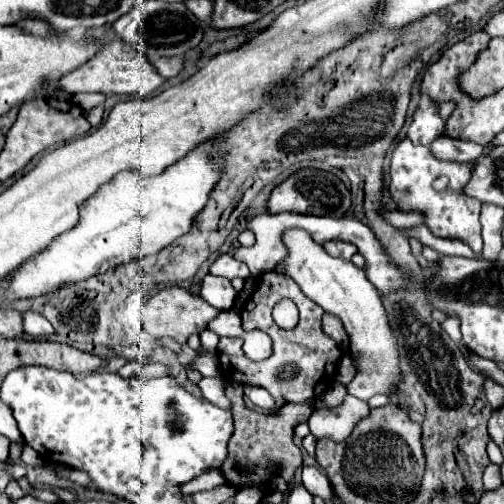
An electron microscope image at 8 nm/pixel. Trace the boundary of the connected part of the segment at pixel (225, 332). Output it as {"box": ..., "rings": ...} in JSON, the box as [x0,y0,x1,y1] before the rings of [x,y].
{"box":[207,310,243,336],"rings":[[[227,310],[227,312],[219,312],[217,318],[213,318],[207,328],[211,332],[215,332],[217,336],[243,336],[243,328],[241,328],[241,316],[237,310]]]}

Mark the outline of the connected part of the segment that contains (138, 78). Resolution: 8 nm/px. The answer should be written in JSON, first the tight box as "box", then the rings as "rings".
{"box":[59,40,165,96],"rings":[[[121,40],[105,42],[103,48],[85,64],[79,68],[67,72],[59,80],[59,88],[69,92],[69,94],[79,94],[79,92],[103,92],[103,94],[141,94],[149,96],[157,88],[165,84],[163,76],[159,76],[151,64],[147,62],[145,56],[141,56],[131,44],[125,44]]]}

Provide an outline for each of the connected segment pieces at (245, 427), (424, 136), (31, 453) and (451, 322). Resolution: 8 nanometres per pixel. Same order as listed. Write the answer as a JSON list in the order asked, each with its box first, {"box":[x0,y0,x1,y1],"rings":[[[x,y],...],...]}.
[{"box":[223,382,313,488],"rings":[[[227,382],[227,398],[233,404],[233,418],[235,418],[235,434],[229,442],[229,456],[223,464],[223,476],[229,484],[241,488],[249,484],[267,484],[271,476],[281,474],[285,480],[293,478],[293,472],[301,466],[301,450],[293,442],[293,428],[301,422],[307,422],[313,404],[287,404],[279,414],[259,414],[249,410],[243,404],[243,386]]]},{"box":[407,102,443,146],"rings":[[[429,102],[427,108],[419,108],[415,114],[413,114],[413,122],[409,126],[409,132],[407,132],[407,138],[413,142],[413,144],[423,144],[423,146],[429,146],[435,138],[439,138],[443,134],[443,120],[435,108],[435,102]]]},{"box":[19,444,41,466],"rings":[[[23,444],[19,462],[23,462],[23,464],[29,464],[29,466],[39,466],[39,464],[41,464],[39,456],[35,456],[35,450],[31,450],[31,447],[27,446],[27,444]]]},{"box":[441,318,461,342],"rings":[[[447,318],[443,324],[441,324],[441,328],[449,334],[449,338],[453,340],[453,342],[461,342],[461,332],[459,332],[459,322],[455,320],[455,318]]]}]

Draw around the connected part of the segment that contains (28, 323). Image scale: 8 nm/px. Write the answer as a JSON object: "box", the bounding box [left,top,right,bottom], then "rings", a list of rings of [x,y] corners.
{"box":[23,312,55,340],"rings":[[[25,312],[23,320],[25,320],[25,338],[27,340],[47,340],[51,334],[55,334],[55,328],[41,314]]]}

